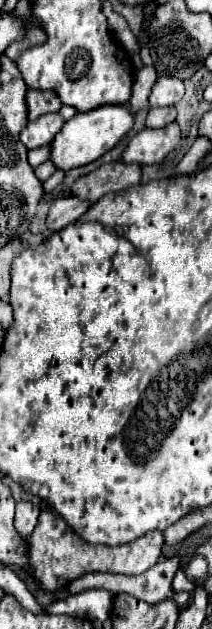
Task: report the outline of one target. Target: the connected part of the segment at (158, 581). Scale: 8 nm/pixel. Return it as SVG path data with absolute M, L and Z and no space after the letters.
M172 557L172 559L166 559L166 561L160 561L156 563L152 569L148 569L146 573L142 575L136 575L136 577L128 577L128 575L114 575L114 573L88 573L72 583L68 583L68 591L70 593L82 593L86 589L108 589L108 593L128 593L136 599L142 599L142 601L148 601L148 603L160 603L160 601L176 601L176 605L180 607L186 607L188 601L190 601L190 595L188 593L176 593L172 589L172 579L176 575L180 567L180 559L178 557Z

